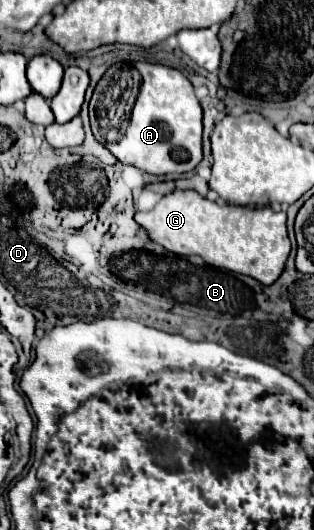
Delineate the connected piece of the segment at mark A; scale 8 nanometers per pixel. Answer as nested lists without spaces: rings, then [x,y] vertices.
[[[134,63],[134,67],[142,75],[140,95],[122,139],[116,145],[106,141],[110,153],[118,161],[152,175],[192,171],[202,161],[202,107],[192,83],[172,67],[154,63]]]

